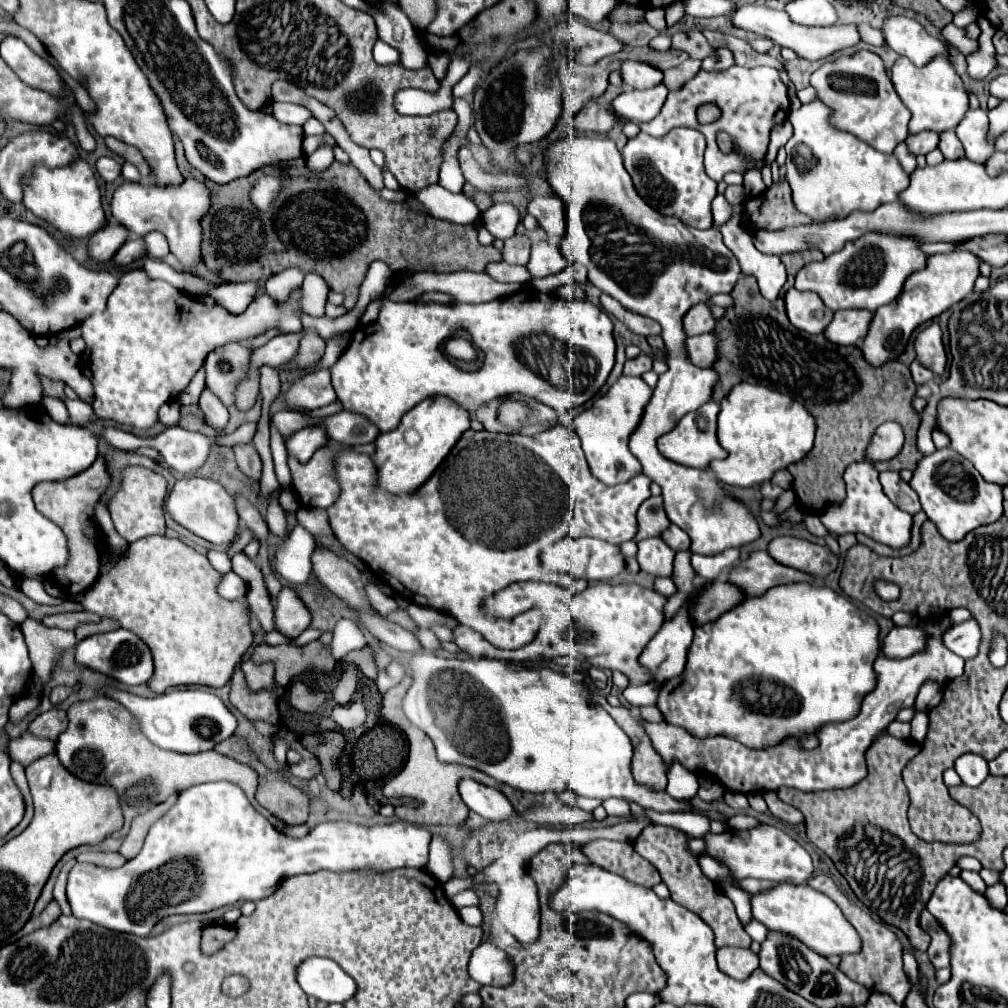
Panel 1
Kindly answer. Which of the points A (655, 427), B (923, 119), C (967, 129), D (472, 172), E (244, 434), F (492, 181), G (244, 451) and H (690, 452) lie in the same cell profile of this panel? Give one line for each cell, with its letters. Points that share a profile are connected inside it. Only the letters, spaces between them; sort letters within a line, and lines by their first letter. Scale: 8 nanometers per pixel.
A
B
C
D F
E
G
H

